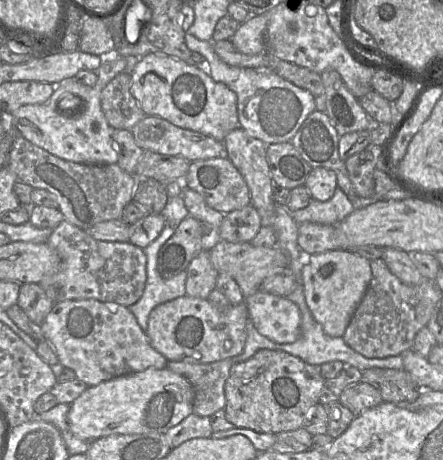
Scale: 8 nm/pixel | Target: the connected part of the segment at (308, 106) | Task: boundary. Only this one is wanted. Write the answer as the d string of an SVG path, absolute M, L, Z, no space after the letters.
M189 32L185 33L185 43L192 52L200 53L206 59L210 69L210 77L213 80L225 84L236 93L239 126L247 134L263 141L266 145L290 142L305 119L316 110L314 97L308 90L297 87L277 75L274 71L231 66L222 61L216 54L213 48L213 41L200 40Z

